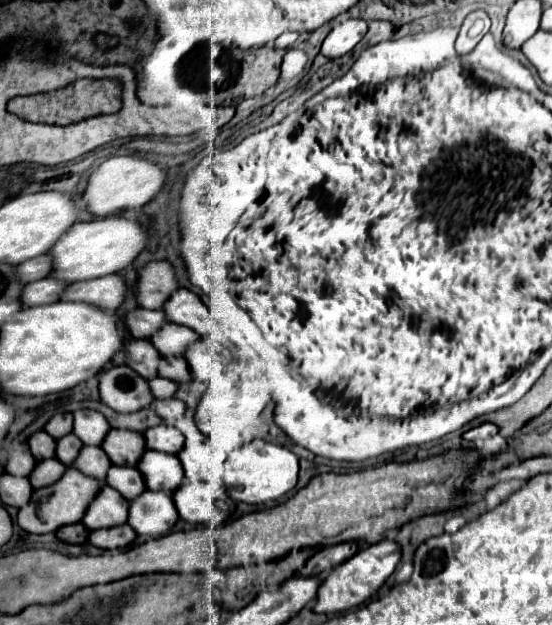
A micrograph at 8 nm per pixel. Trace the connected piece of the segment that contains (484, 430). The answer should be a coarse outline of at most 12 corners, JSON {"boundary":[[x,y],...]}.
{"boundary":[[483,423],[463,433],[465,441],[497,435],[493,423]]}

